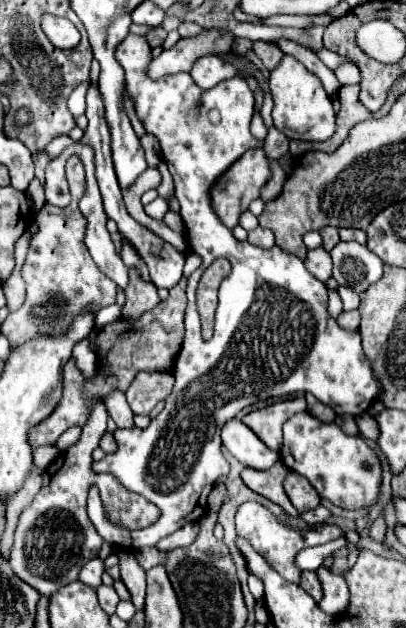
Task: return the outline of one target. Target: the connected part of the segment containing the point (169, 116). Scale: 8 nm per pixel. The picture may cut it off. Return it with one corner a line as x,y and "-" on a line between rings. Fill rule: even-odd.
128,34
118,46
116,60
126,72
126,92
138,120
144,124
144,130
160,142
164,162
174,178
190,250
202,258
202,266
188,278
186,336
174,366
176,384
166,398
164,410
144,430
136,426
116,430
118,450
106,454
104,460
92,466
98,474
112,472
126,490
150,498
150,502
160,508
162,516
152,526
124,530
106,520
100,492
96,486
90,488
88,516
98,534
112,546
136,552
144,546
156,546
158,540
202,516
216,480
228,474
228,462
220,450
220,428
228,418
234,418
240,410
256,402
286,396
294,398
308,392
334,410
338,406
338,416
358,416
376,400
378,382
364,356
360,334
340,328
334,318
330,318
326,310
326,284
316,280
298,256
278,246
266,250
250,242
238,242
232,230
212,214
208,204
212,182
246,150
262,146
250,134
254,96
246,80
234,76
212,90
200,90
188,72
152,80
148,76
152,48
144,36
134,34
-
220,256
232,262
232,272
220,284
214,336
204,342
200,336
196,286
202,272

